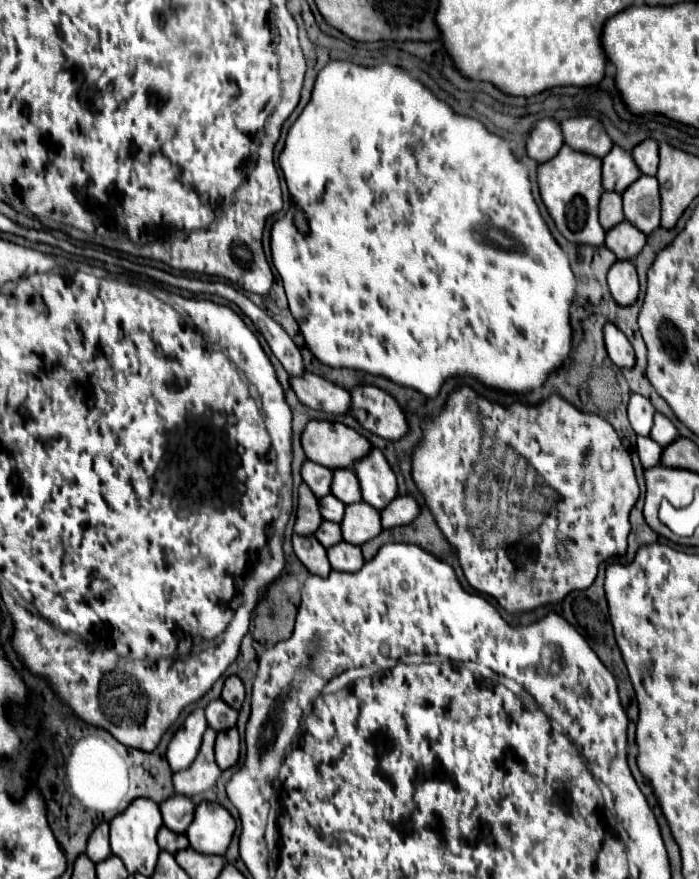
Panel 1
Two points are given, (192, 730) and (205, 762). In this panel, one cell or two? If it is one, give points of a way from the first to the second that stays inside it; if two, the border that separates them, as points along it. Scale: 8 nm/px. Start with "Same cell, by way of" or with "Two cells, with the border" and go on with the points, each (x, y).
Two cells, with the border (174, 773), (186, 770), (193, 763), (193, 760), (195, 760), (199, 753), (203, 734), (208, 727)

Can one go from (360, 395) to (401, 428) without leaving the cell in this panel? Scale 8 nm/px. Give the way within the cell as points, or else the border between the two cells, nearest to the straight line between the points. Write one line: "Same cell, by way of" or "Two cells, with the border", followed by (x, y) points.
Same cell, by way of (364, 404), (401, 424)

